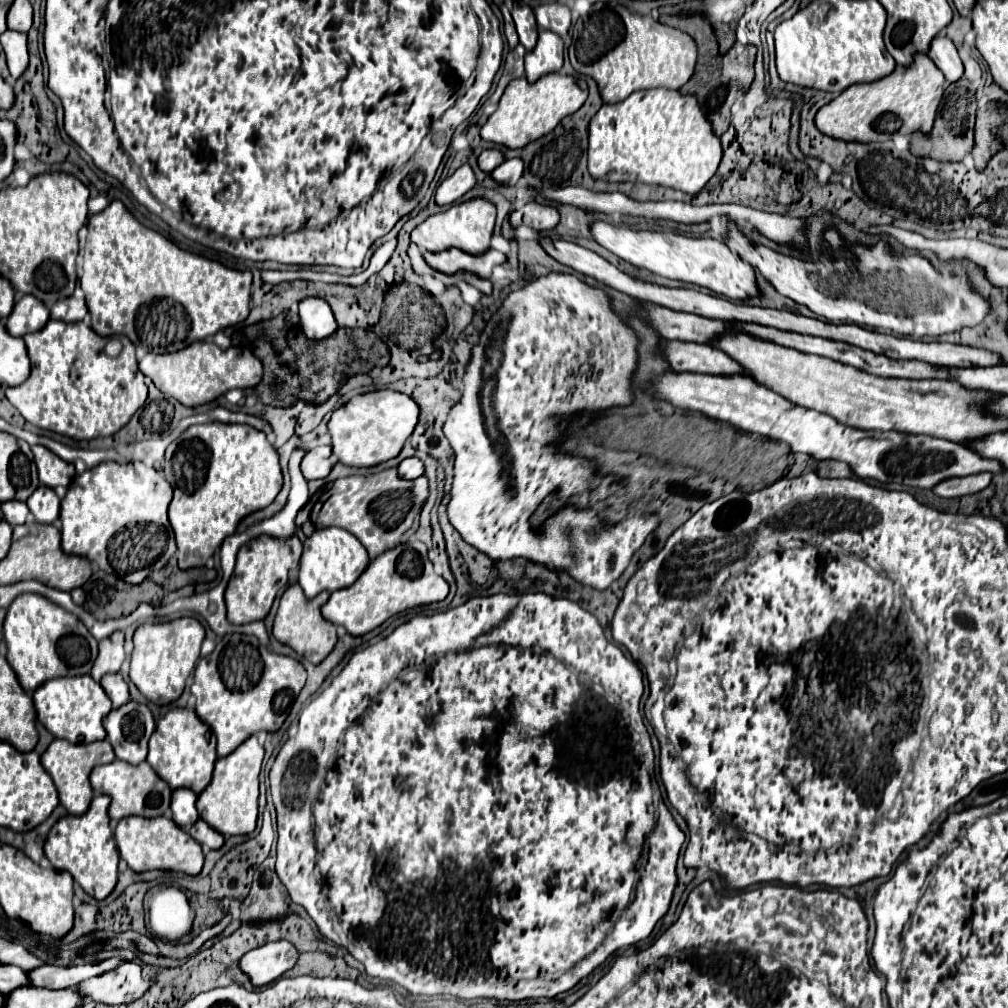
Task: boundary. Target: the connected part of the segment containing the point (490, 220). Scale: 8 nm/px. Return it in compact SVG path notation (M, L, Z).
M471 199L459 205L451 205L449 209L429 215L419 227L415 227L411 231L411 241L431 253L437 251L445 251L449 247L457 247L463 249L465 253L485 253L485 249L489 249L489 241L493 235L493 227L495 227L495 205L485 201L485 199Z

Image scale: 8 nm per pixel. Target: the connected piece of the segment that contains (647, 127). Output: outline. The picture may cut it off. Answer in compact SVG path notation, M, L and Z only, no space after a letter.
M671 89L635 91L629 99L601 109L589 121L587 169L593 179L603 181L641 181L647 185L663 185L689 195L697 195L705 183L715 175L721 161L721 143L715 137L711 123L705 119L693 95L681 95Z

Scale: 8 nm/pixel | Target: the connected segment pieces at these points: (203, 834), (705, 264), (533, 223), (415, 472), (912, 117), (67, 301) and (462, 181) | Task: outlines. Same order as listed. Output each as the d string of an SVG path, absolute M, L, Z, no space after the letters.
M199 819L193 827L191 827L191 831L189 831L189 835L197 841L197 843L201 843L201 845L207 845L209 849L219 849L221 845L223 845L223 835L221 833L217 833L215 829L211 829L203 819Z
M603 221L591 225L591 233L599 245L615 253L617 257L625 259L635 267L643 267L651 273L657 273L667 279L693 283L699 287L707 287L717 295L723 295L731 301L745 301L749 297L757 297L757 281L755 269L737 257L723 241L705 237L705 239L691 239L677 233L657 233L657 231L633 231L627 227L615 227Z
M535 201L511 211L509 215L509 223L513 229L521 227L521 225L529 225L531 229L535 229L537 233L553 229L559 223L559 213L553 207L547 205L539 205Z
M411 457L411 459L405 459L405 461L397 467L397 471L399 471L399 475L401 475L403 479L417 479L417 477L423 475L423 463L421 463L421 459Z
M917 55L909 67L897 67L877 83L861 83L845 89L837 99L827 103L815 115L815 125L823 135L833 139L871 143L887 141L893 135L915 131L929 133L945 91L945 77L927 55Z
M71 295L51 305L51 319L59 319L59 321L67 321L67 323L77 323L77 321L83 321L85 315L87 315L85 297L77 298Z
M461 165L453 175L441 181L441 185L435 191L435 203L437 205L451 205L459 197L463 197L473 185L475 185L475 173L469 165Z

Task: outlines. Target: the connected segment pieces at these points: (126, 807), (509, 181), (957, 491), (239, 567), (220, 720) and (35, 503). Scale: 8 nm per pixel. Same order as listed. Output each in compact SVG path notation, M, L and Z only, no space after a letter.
M115 759L113 763L95 767L91 771L89 779L91 779L91 787L93 787L95 795L109 795L111 797L111 805L109 805L111 821L119 821L129 815L161 817L169 809L173 791L161 777L157 777L157 773L145 761L139 765L131 765L131 763L123 763L123 761Z
M507 159L501 165L497 165L497 169L493 169L489 175L501 183L501 185L515 185L517 179L523 173L523 161L521 159Z
M973 473L973 477L951 477L949 481L941 481L941 485L935 485L933 493L949 499L979 493L991 483L991 477L991 473Z
M293 535L291 539L285 539L285 541L273 539L273 537L257 537L253 541L245 543L237 553L235 573L225 591L227 619L233 625L245 625L245 623L265 619L277 593L287 585L289 571L299 565L301 553L303 553L303 545L297 539L297 535Z
M239 633L221 637L213 655L199 661L195 683L191 685L195 713L217 737L217 757L229 755L259 731L277 731L287 719L289 707L303 689L305 679L305 667L297 659L265 649L255 637Z
M41 485L33 491L33 495L27 499L29 511L33 513L35 521L39 523L55 523L59 517L59 497L53 489Z

